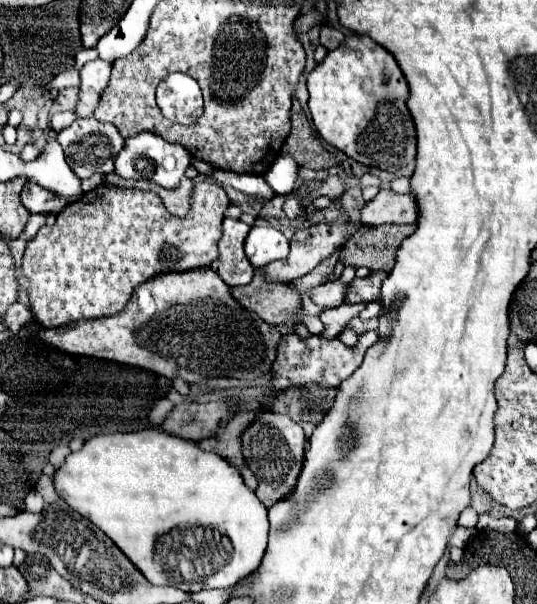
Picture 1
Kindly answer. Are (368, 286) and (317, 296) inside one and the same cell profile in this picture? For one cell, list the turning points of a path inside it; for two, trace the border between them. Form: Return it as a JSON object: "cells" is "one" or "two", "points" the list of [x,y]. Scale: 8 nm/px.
{"cells":"two","points":[[344,304],[344,296],[346,295],[348,284],[351,283],[352,278],[356,277]]}

